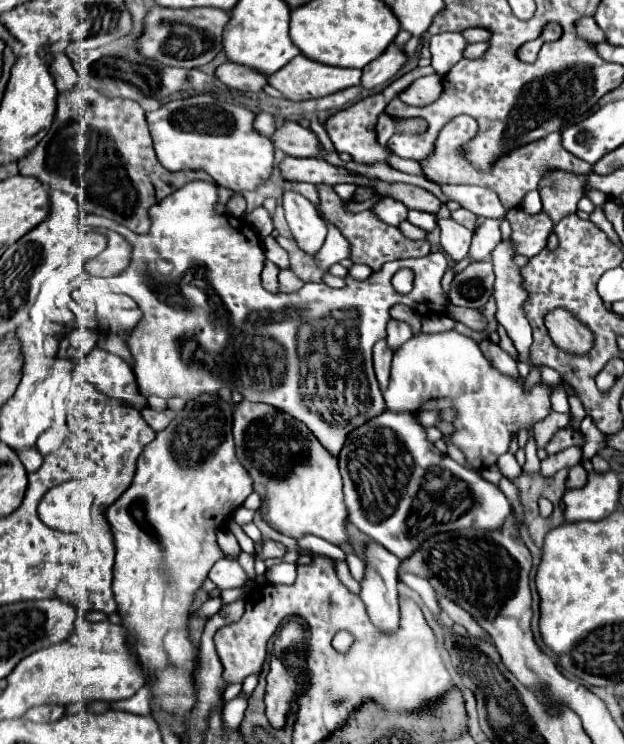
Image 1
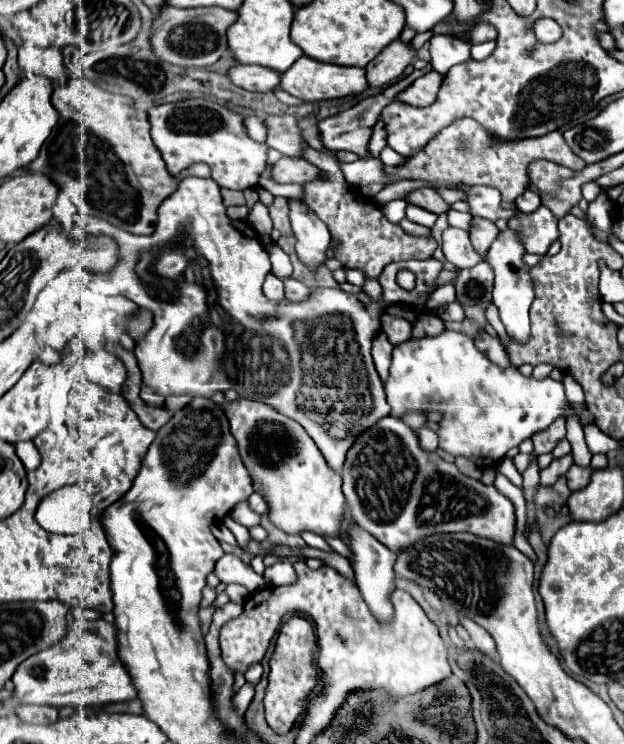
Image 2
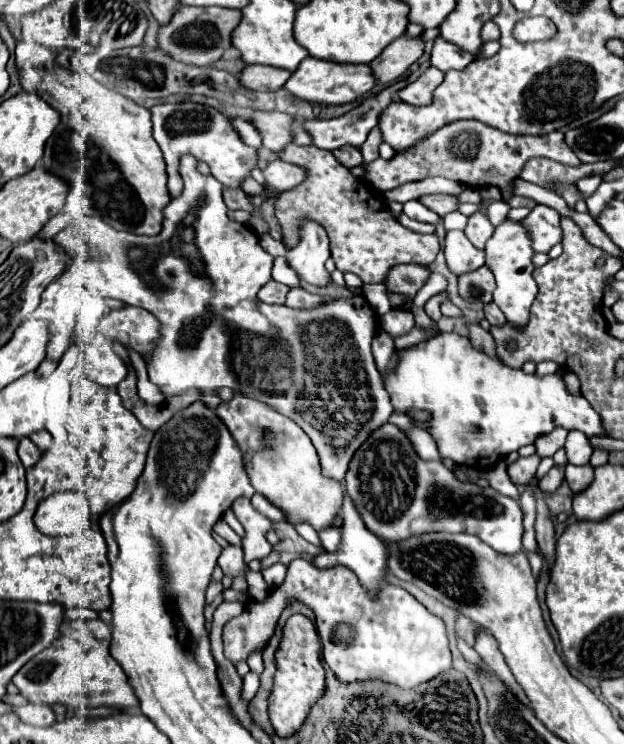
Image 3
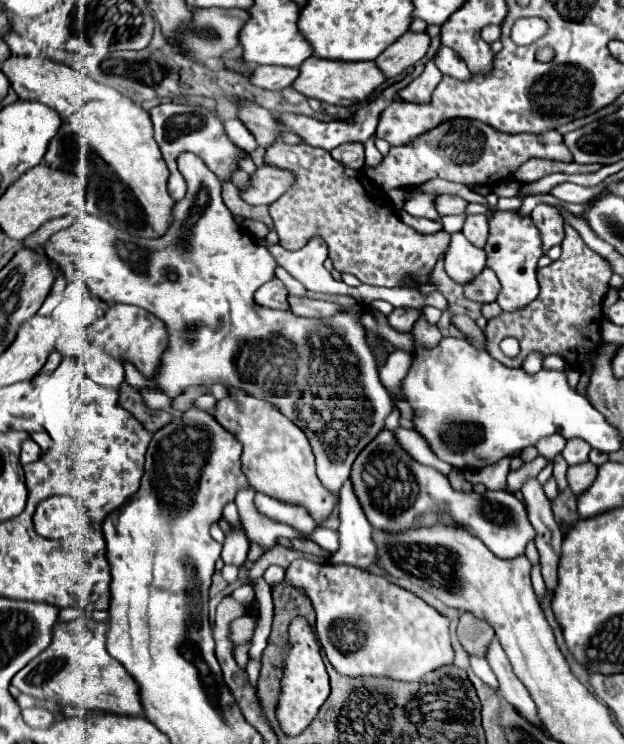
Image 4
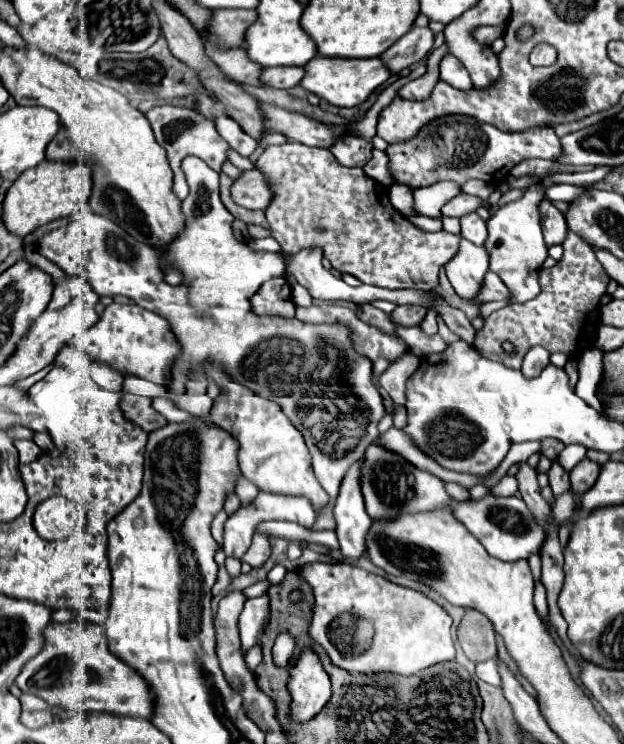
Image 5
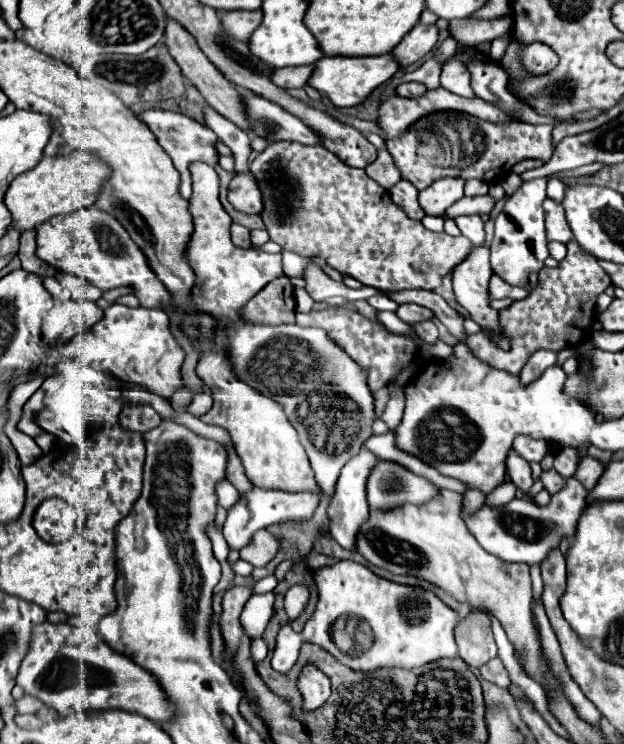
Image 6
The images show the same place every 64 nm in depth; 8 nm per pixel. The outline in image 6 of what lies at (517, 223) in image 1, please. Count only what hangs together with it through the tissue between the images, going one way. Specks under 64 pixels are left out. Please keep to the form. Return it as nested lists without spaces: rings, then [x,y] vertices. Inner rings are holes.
[[[546,198],[544,200],[544,210],[546,210],[546,232],[548,232],[548,240],[556,240],[566,244],[568,240],[574,238],[566,216],[564,216],[564,206],[556,200]]]

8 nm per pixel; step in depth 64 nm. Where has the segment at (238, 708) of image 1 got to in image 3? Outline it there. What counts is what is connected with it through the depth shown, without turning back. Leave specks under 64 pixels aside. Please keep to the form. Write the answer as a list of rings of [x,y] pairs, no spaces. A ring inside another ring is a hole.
[[[250,670],[250,672],[244,676],[244,692],[242,692],[244,700],[252,700],[254,694],[256,694],[256,690],[258,690],[258,674]]]

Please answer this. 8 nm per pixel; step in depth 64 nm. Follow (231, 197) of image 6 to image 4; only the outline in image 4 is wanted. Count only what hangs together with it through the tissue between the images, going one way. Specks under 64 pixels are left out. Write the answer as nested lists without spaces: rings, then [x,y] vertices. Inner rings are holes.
[[[262,166],[250,174],[250,186],[240,190],[240,198],[250,206],[268,206],[284,194],[288,184],[292,184],[292,176],[288,176],[288,172]]]

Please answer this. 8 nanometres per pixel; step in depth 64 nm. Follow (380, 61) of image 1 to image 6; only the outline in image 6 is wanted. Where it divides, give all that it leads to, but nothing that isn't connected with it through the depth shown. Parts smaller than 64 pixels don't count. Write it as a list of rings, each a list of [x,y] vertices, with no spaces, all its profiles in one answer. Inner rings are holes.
[[[416,24],[412,32],[404,36],[404,40],[398,44],[398,48],[392,50],[396,60],[400,60],[400,66],[406,68],[412,62],[420,60],[426,56],[434,44],[438,42],[438,28],[436,26],[426,26],[426,24]]]

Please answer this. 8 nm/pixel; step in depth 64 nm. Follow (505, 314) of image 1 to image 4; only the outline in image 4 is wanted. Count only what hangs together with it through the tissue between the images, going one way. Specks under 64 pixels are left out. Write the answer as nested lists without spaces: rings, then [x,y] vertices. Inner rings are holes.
[[[518,210],[496,212],[488,220],[488,226],[490,226],[490,236],[488,236],[488,242],[484,246],[484,250],[488,254],[488,264],[486,266],[496,272],[496,276],[502,284],[502,292],[500,292],[500,298],[496,302],[506,312],[520,310],[526,304],[530,304],[538,296],[538,290],[540,290],[538,280],[536,280],[538,260],[544,256],[540,232],[536,230],[532,218],[530,216],[520,216]]]

